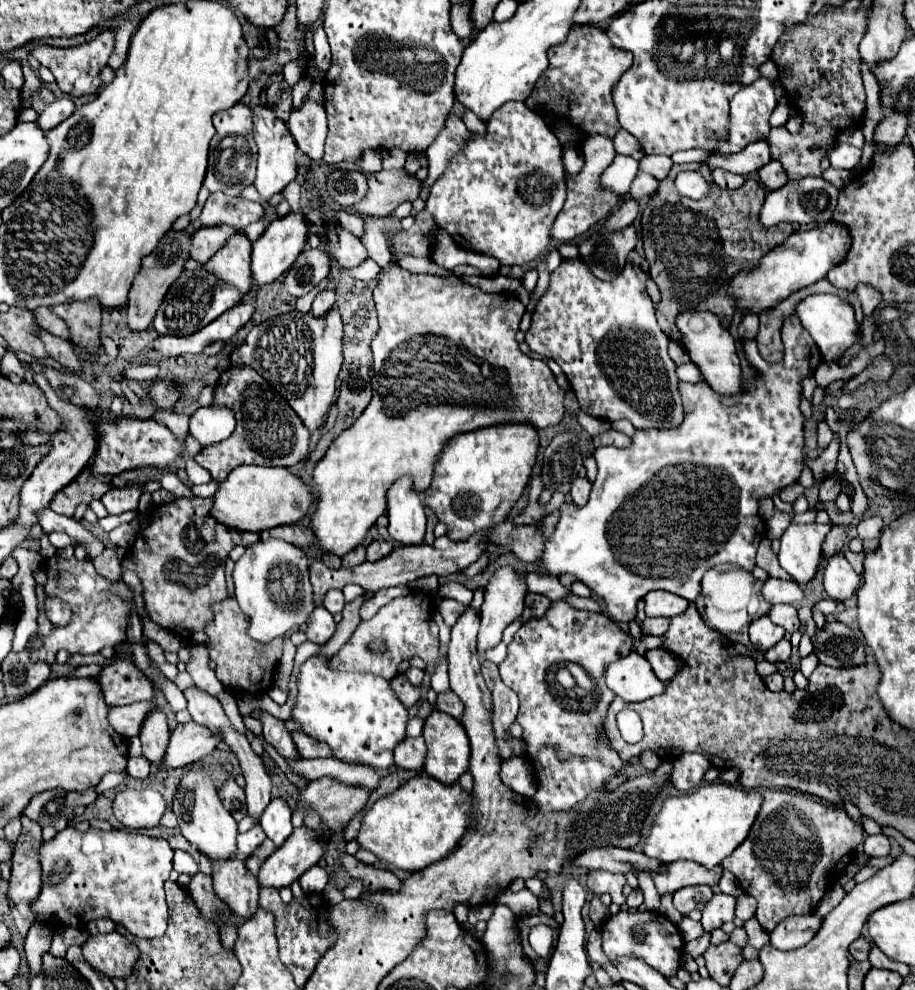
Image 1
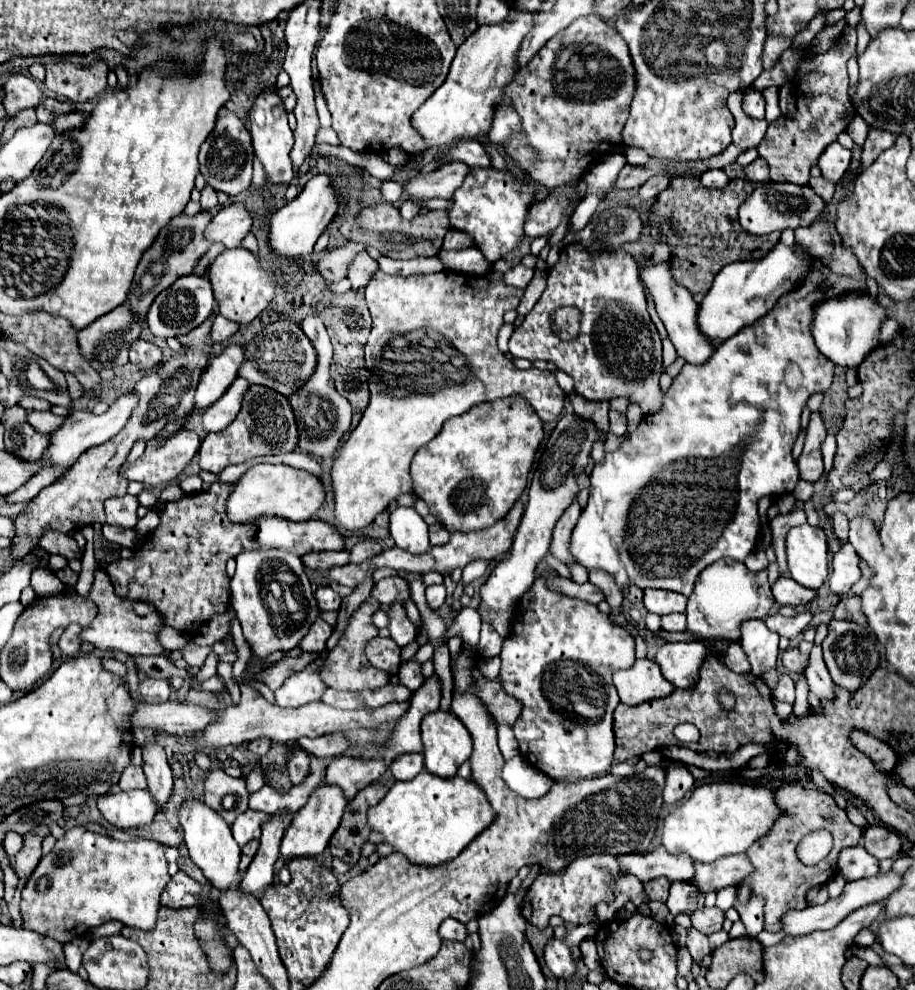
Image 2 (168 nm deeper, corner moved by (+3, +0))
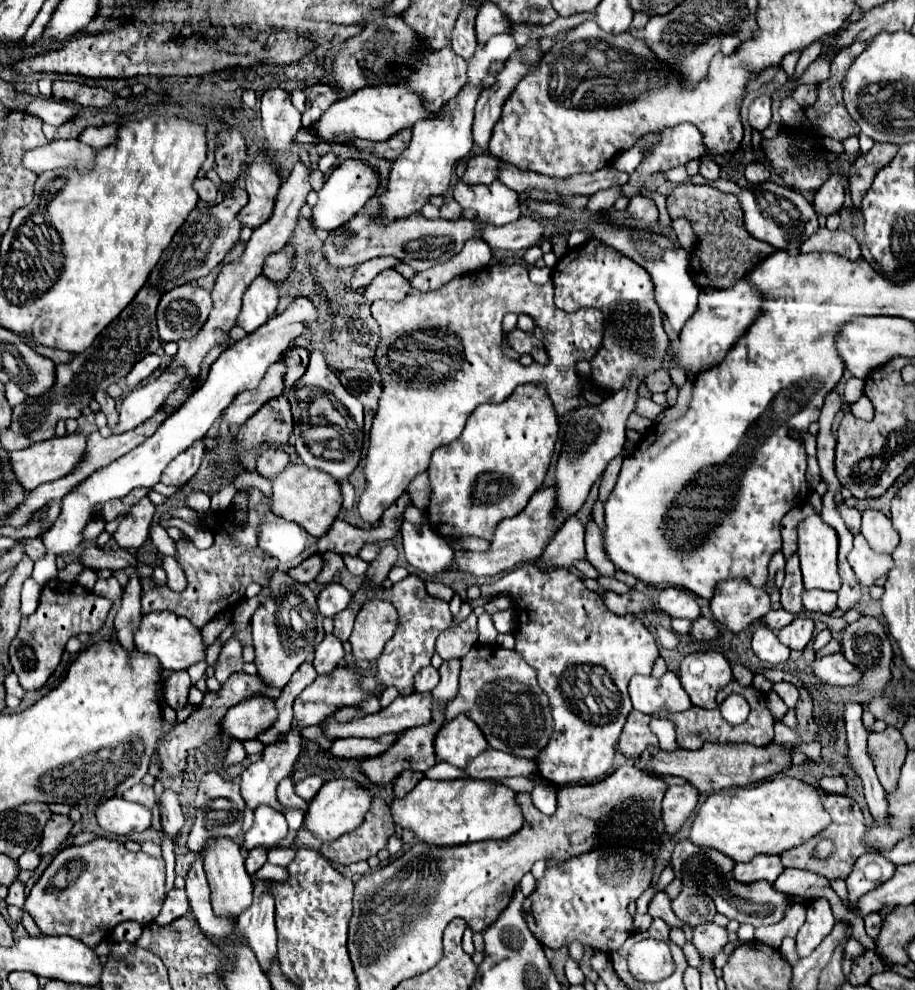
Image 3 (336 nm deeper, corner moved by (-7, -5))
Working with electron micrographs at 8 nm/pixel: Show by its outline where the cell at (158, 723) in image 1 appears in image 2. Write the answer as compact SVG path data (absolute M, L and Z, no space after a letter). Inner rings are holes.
M156 741L148 743L148 747L144 749L142 769L148 779L148 791L158 803L158 809L162 809L172 793L172 769L166 761L164 749Z

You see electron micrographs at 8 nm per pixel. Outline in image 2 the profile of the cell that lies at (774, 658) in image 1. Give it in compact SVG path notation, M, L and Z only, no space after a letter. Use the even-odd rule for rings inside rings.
M786 649L782 655L782 665L790 673L802 673L806 669L808 661L810 661L810 655L800 653L800 649Z

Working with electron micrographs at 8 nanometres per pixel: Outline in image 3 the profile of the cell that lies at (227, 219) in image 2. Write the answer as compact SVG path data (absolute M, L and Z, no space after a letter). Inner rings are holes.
M258 154L256 160L248 166L244 176L248 204L238 212L238 222L248 228L258 228L272 214L276 192L280 188L280 178L276 166L264 154Z

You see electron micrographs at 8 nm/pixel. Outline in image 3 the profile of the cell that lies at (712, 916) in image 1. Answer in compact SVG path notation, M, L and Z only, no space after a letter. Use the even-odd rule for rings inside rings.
M708 922L708 924L700 924L694 928L692 942L698 948L700 956L714 958L722 950L722 946L726 946L728 934L726 934L726 928L718 926L714 922Z

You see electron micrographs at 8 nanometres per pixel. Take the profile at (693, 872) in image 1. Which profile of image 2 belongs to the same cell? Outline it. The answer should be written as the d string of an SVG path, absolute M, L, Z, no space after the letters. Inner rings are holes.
M738 853L716 859L714 863L696 863L696 877L692 883L704 893L724 887L738 887L752 871L754 867L746 853Z

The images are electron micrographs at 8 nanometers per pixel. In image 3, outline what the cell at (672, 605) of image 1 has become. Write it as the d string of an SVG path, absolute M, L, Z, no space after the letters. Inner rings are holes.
M664 588L658 594L656 608L660 608L670 618L694 620L700 616L696 596L680 588Z

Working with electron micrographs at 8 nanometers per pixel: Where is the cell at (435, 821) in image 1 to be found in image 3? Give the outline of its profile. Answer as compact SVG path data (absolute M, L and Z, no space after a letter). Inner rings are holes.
M422 778L412 792L390 802L394 824L414 832L428 846L462 846L480 840L496 840L520 830L522 812L516 808L516 792L494 780L430 780Z

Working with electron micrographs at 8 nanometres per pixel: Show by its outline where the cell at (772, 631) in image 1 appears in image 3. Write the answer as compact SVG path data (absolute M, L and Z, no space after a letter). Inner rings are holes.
M760 626L754 632L752 650L762 662L768 662L770 666L784 664L790 658L790 648L784 646L770 628L764 628L764 626Z

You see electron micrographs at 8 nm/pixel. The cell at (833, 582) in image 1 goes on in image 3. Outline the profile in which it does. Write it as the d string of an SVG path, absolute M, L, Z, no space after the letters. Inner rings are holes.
M862 534L854 536L854 548L848 554L848 562L856 574L858 584L862 586L872 586L892 568L892 556L878 556L872 552Z

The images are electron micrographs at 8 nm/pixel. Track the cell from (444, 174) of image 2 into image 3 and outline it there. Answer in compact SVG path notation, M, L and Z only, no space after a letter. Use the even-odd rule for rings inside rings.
M490 154L474 156L466 164L462 180L468 184L492 184L496 180L498 164L500 162L494 160L494 156L490 156Z

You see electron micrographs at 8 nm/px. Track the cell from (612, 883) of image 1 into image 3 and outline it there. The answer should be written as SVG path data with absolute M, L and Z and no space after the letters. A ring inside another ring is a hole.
M658 892L652 900L650 900L650 916L652 918L662 918L668 926L684 926L684 924L680 924L680 920L676 920L676 914L672 912L672 908L670 908L670 898L664 894L664 892Z

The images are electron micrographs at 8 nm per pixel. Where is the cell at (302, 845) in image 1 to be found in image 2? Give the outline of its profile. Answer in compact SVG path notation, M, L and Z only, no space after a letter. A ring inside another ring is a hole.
M320 783L320 785L312 791L308 803L294 815L290 827L286 829L284 839L282 839L282 847L280 847L280 855L282 855L284 859L320 855L320 853L328 847L328 841L330 841L332 833L338 829L346 805L348 805L348 799L344 797L344 791L342 791L340 787Z

